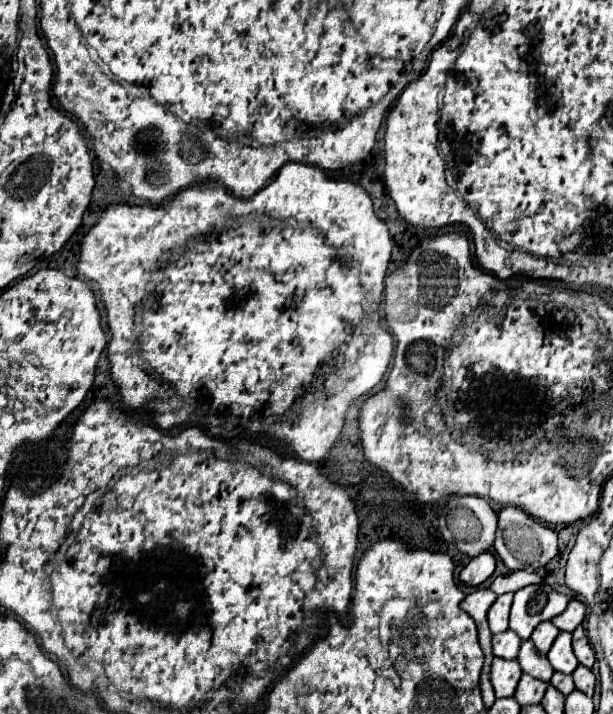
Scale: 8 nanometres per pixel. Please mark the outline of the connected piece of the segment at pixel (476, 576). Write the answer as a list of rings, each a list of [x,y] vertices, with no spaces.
[[[481,553],[479,557],[471,559],[465,569],[461,571],[459,579],[465,583],[465,585],[471,585],[471,587],[477,587],[481,585],[485,579],[491,577],[491,573],[495,571],[495,557],[491,553]]]

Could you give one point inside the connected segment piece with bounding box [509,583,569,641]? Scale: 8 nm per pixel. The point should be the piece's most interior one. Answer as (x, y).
(536, 603)

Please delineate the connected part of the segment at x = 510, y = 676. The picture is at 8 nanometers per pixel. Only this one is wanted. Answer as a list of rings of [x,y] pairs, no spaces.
[[[499,657],[493,659],[491,683],[495,689],[495,697],[511,697],[517,683],[519,683],[519,677],[521,677],[521,667],[515,659],[513,661],[499,659]]]

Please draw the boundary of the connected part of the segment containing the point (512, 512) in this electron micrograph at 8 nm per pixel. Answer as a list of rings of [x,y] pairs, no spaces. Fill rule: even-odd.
[[[503,507],[499,511],[499,531],[497,531],[497,537],[495,537],[495,551],[499,553],[499,557],[503,559],[503,563],[509,571],[527,569],[529,573],[533,573],[539,567],[547,565],[559,553],[557,533],[539,525],[537,521],[527,517],[517,507]]]

